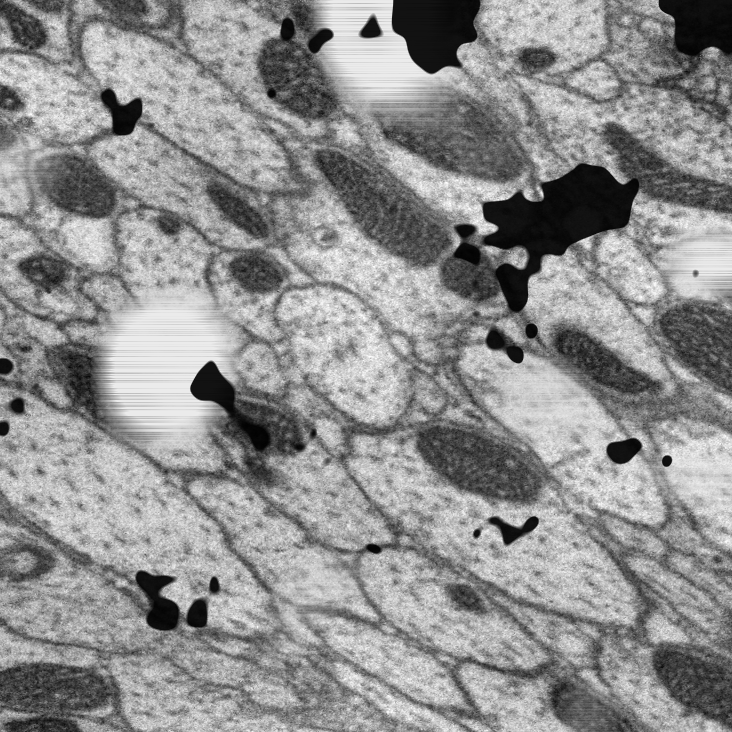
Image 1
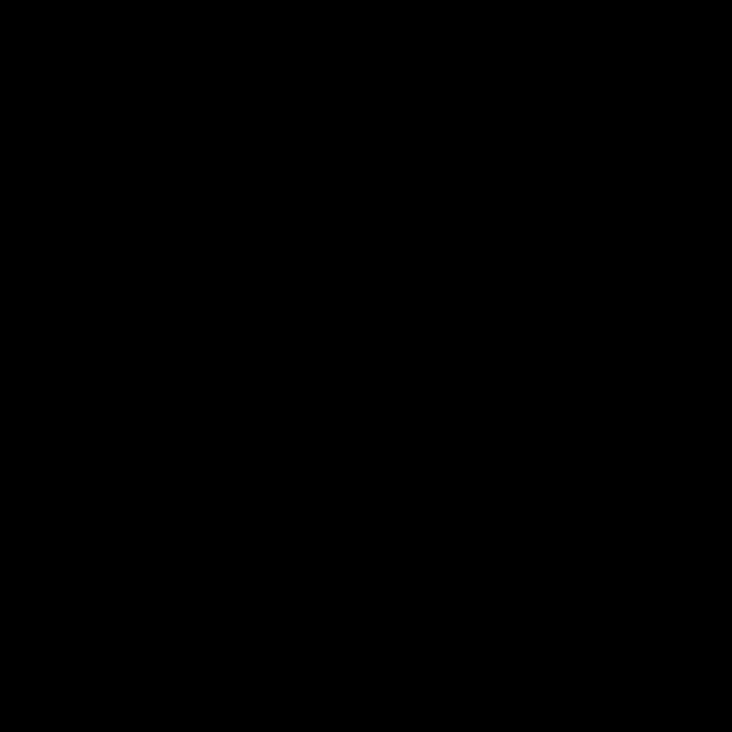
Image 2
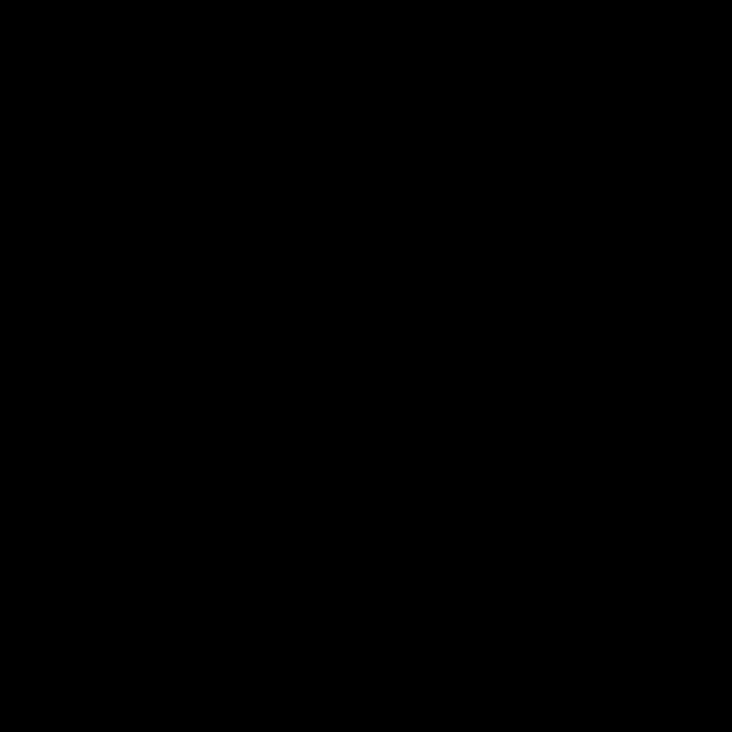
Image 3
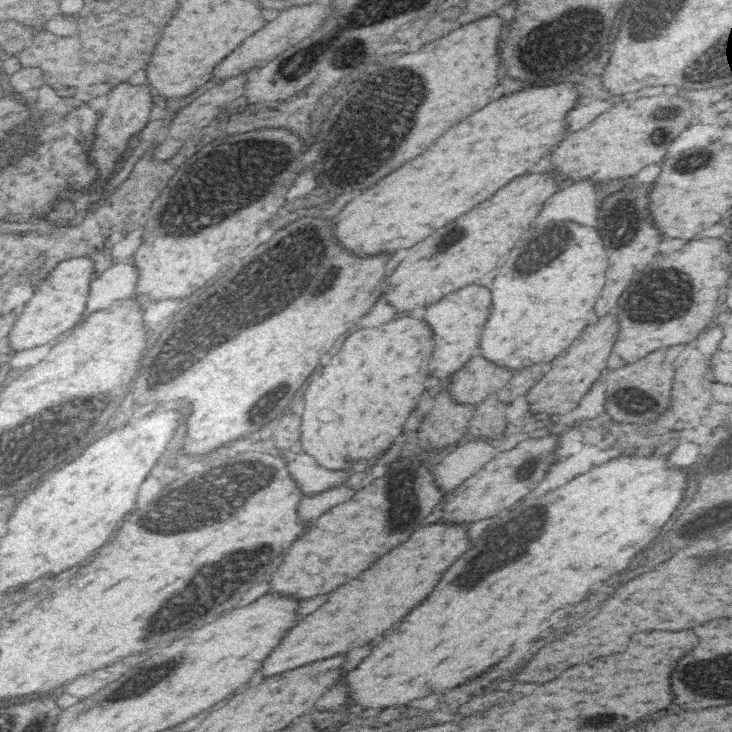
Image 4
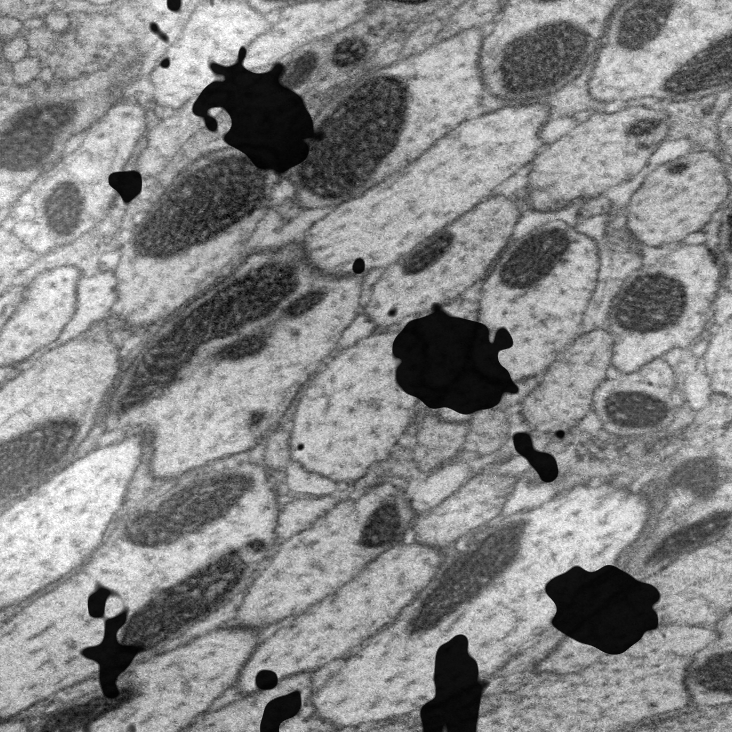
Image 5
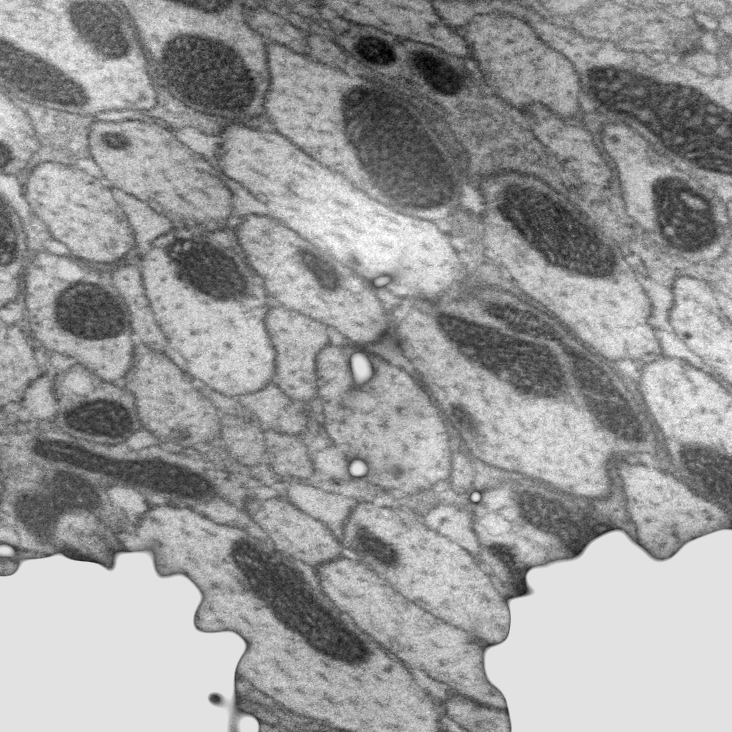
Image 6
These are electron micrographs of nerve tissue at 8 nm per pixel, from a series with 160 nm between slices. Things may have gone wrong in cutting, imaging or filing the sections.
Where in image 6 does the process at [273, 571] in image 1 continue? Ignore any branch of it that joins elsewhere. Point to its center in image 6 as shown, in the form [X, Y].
[421, 642]

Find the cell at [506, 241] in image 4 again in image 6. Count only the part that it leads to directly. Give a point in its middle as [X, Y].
[303, 278]

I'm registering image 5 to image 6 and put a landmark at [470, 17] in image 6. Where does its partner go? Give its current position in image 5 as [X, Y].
[261, 17]

